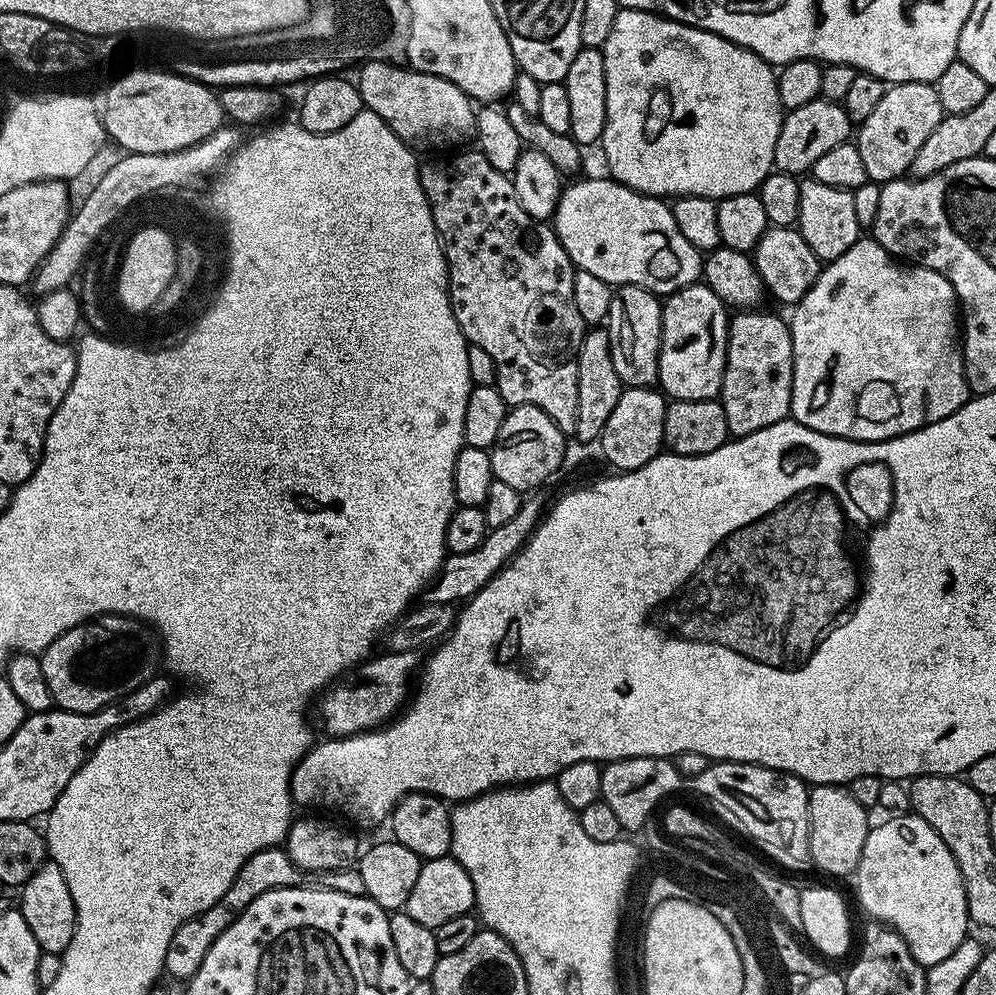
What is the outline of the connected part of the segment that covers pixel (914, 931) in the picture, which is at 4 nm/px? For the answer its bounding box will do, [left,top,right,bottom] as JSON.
[854,814,969,965]

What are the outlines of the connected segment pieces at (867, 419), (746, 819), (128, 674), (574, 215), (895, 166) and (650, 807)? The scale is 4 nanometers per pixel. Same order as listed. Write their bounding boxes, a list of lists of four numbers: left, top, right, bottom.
[[790,238,970,442],[690,762,812,872],[39,616,162,712],[554,178,702,298],[854,82,945,185],[600,756,673,833]]

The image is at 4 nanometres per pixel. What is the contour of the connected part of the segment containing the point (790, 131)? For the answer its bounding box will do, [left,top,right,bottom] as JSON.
[774,98,854,177]

